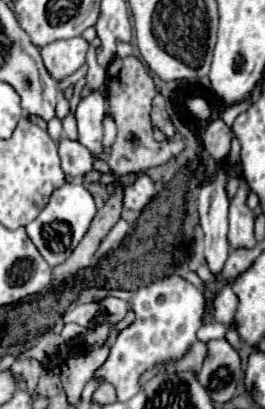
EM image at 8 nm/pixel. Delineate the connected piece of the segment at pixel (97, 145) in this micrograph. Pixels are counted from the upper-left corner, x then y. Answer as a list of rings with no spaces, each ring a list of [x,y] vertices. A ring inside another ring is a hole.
[[[93,91],[91,95],[85,95],[75,109],[79,143],[83,143],[93,153],[93,157],[99,157],[103,151],[101,147],[103,117],[105,117],[105,99],[93,99]]]

